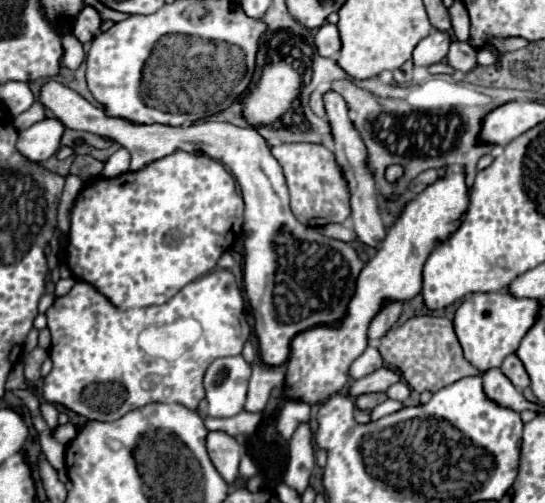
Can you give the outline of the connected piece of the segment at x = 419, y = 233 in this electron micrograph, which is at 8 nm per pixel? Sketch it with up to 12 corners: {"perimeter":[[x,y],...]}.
{"perimeter":[[465,170],[413,196],[365,264],[347,316],[295,336],[285,394],[345,388],[387,300],[421,292],[423,264],[469,208]]}

